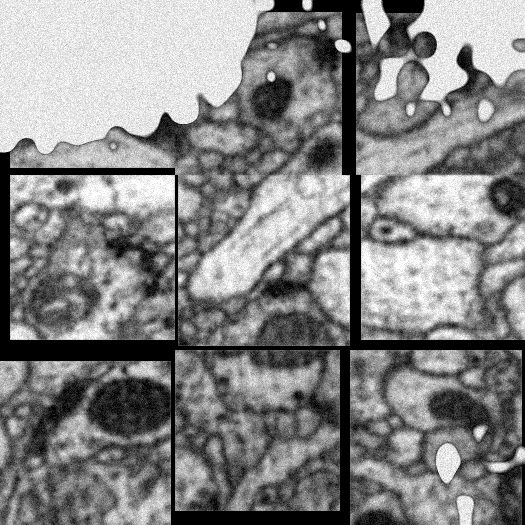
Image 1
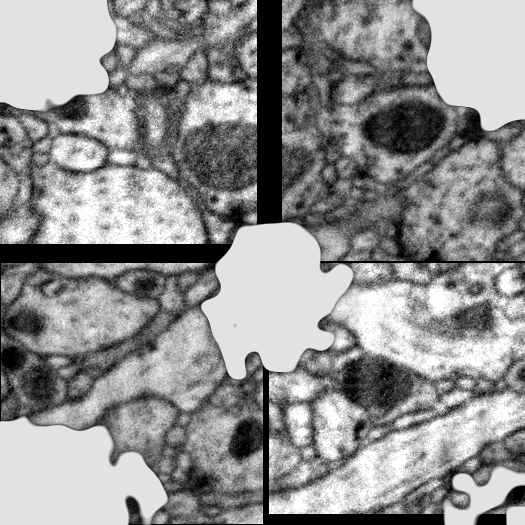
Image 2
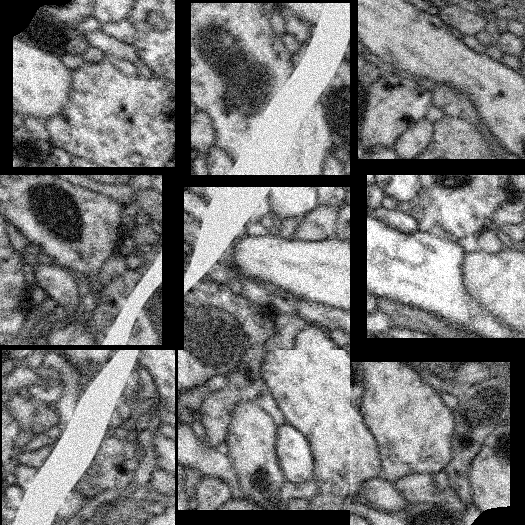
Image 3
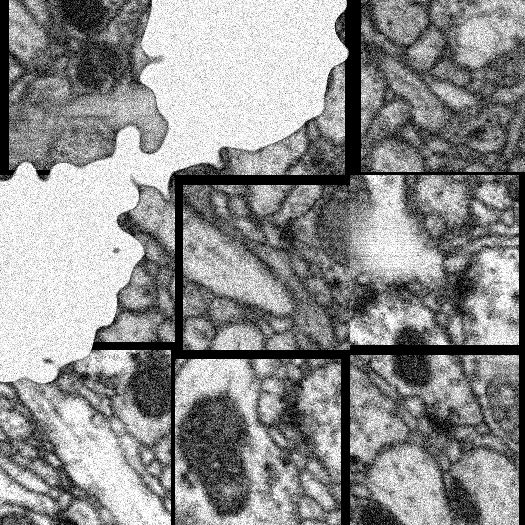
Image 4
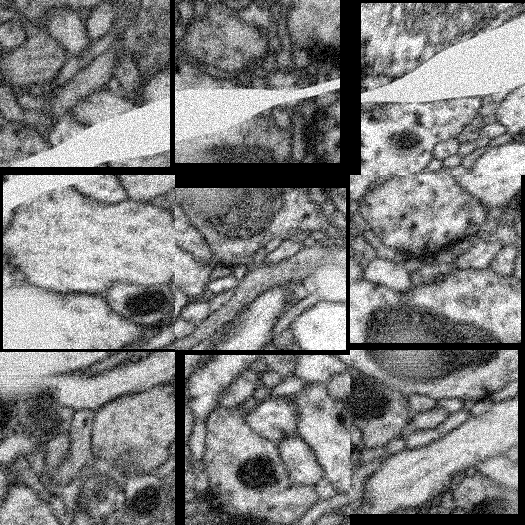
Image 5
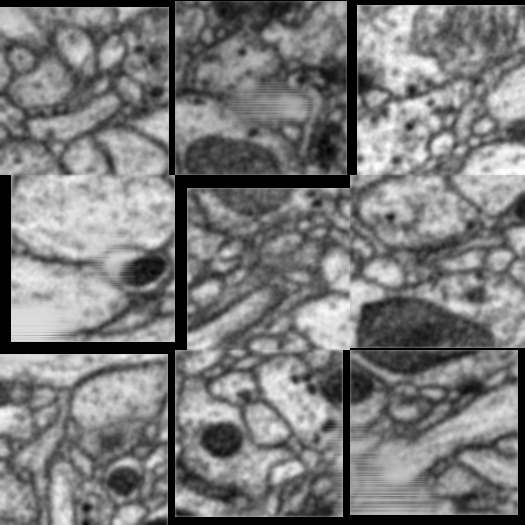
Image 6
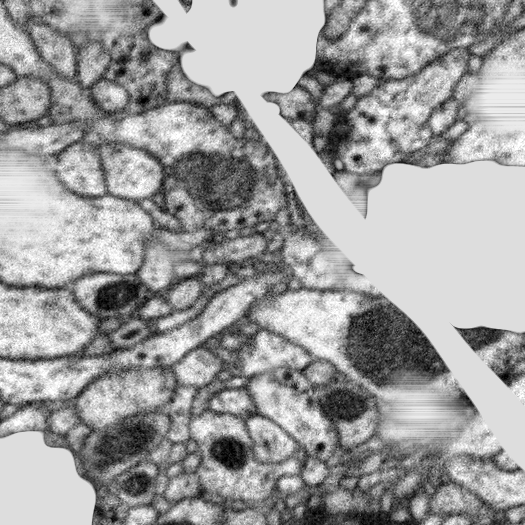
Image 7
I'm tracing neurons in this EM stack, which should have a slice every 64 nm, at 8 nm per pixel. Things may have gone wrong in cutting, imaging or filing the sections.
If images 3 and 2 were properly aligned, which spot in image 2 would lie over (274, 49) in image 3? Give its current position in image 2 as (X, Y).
(443, 368)

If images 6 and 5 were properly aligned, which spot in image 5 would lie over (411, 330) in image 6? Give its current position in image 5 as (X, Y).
(416, 335)

